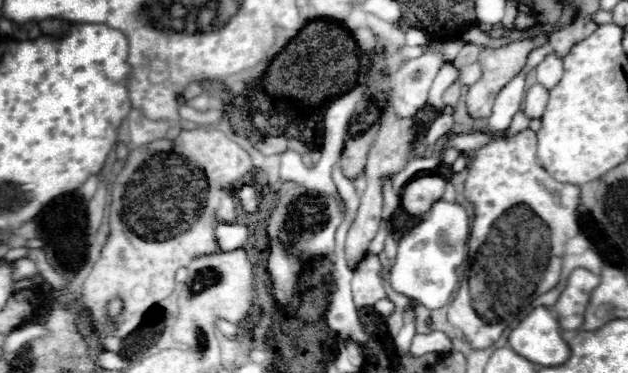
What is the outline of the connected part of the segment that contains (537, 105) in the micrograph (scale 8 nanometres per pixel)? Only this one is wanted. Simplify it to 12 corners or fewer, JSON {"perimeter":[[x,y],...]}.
{"perimeter":[[539,83],[527,91],[523,113],[541,117],[549,99]]}

